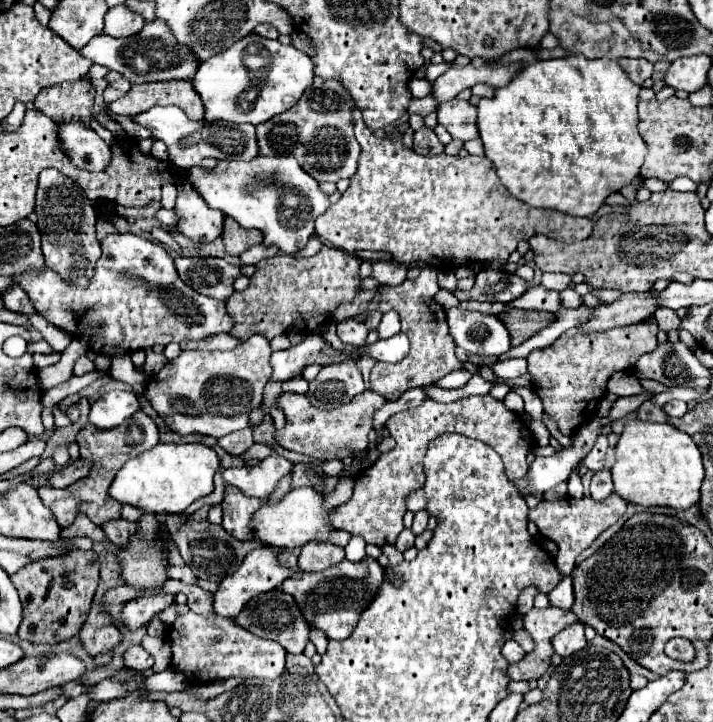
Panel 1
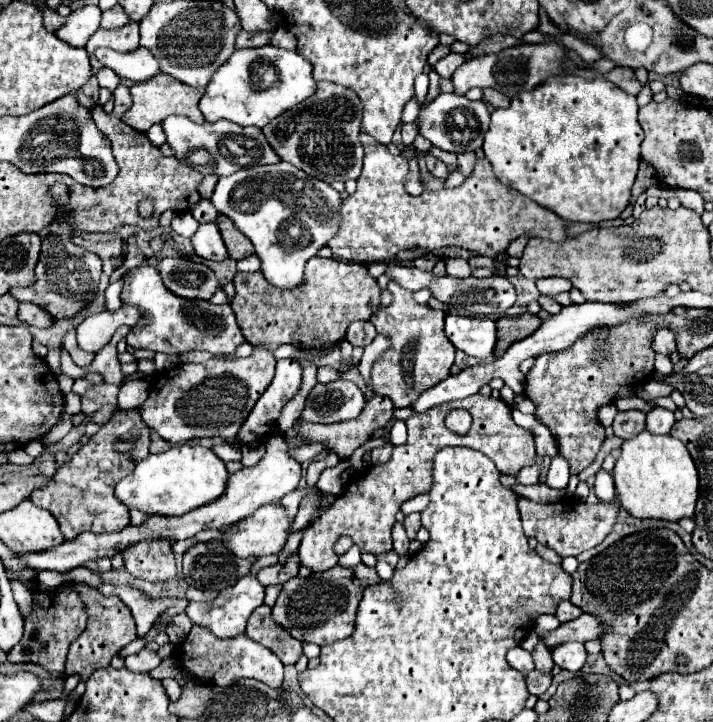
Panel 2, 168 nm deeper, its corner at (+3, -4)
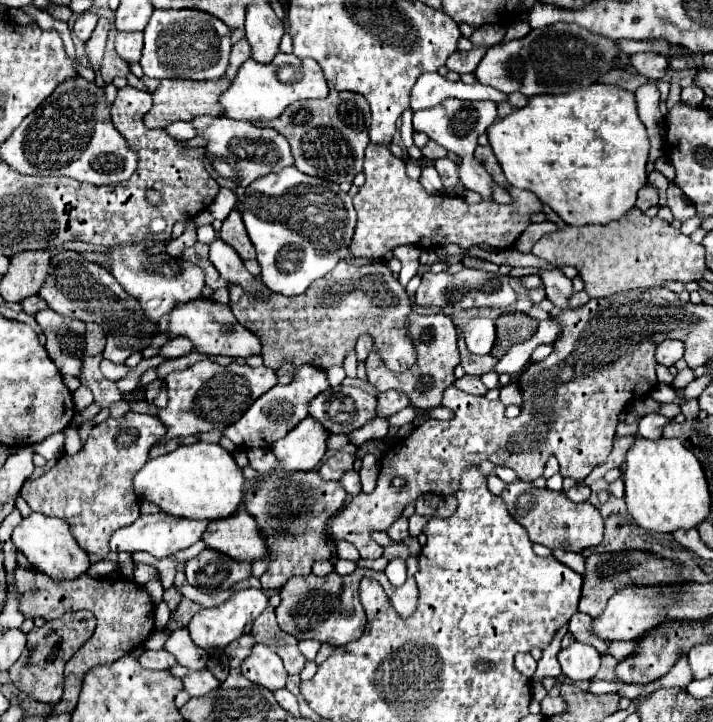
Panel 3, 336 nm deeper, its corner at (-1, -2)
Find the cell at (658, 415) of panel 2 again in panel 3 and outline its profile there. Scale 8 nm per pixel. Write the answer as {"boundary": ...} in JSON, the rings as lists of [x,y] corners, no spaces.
{"boundary":[[[654,412],[654,414],[646,414],[640,422],[638,422],[638,434],[644,438],[654,438],[658,440],[662,436],[664,426],[670,422],[670,418]]]}

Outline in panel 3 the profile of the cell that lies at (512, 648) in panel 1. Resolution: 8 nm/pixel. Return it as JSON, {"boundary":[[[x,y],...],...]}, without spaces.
{"boundary":[[[526,652],[526,654],[516,654],[514,656],[514,666],[518,672],[522,672],[526,678],[532,678],[536,674],[536,660]]]}

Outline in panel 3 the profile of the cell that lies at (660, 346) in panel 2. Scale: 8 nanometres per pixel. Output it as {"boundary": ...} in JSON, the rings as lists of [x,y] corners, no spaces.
{"boundary":[[[664,340],[656,348],[656,360],[658,360],[658,364],[664,364],[668,368],[676,360],[680,360],[682,354],[684,354],[684,344],[680,340]]]}

